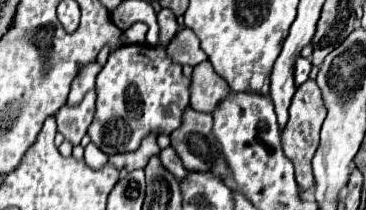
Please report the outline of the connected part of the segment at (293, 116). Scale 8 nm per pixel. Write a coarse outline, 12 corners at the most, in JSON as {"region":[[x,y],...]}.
{"region":[[305,81],[281,133],[297,185],[315,185],[311,159],[327,117],[315,81]]}

